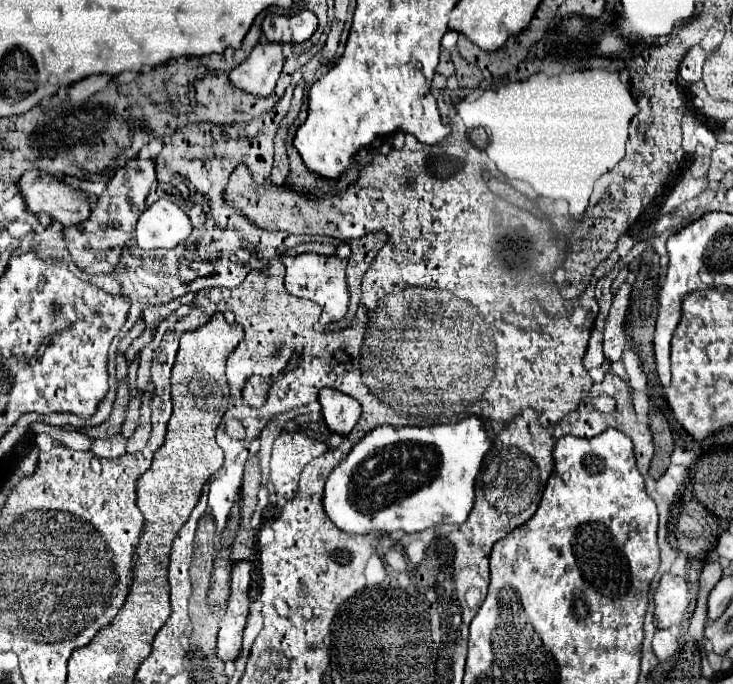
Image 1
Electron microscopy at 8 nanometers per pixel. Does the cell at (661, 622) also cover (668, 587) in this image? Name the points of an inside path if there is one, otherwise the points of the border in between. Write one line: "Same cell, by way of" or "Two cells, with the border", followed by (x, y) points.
Same cell, by way of (671, 609)

